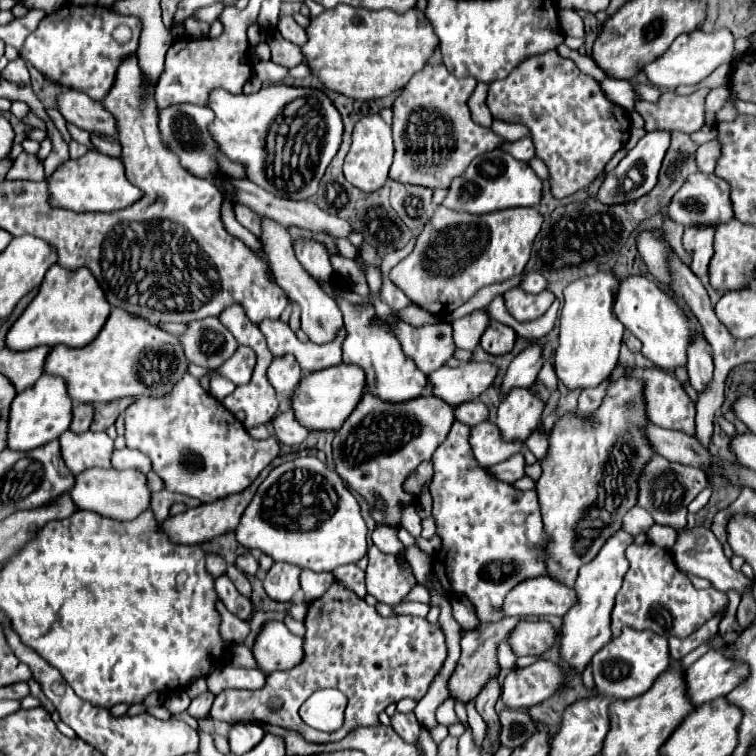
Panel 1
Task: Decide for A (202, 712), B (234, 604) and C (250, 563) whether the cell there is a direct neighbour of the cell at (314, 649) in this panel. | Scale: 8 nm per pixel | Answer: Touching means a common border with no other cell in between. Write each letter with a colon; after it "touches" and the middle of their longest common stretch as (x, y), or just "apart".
A: touches (211, 706)
B: apart
C: apart

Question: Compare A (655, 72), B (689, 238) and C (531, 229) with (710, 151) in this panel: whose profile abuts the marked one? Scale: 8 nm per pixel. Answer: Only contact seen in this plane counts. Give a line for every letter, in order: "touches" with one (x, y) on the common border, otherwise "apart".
A: apart
B: apart
C: apart

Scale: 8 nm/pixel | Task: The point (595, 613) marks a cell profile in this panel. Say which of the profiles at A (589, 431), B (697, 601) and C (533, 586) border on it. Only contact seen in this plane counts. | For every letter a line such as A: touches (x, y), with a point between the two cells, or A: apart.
A: touches (595, 555)
B: touches (619, 589)
C: touches (575, 601)

